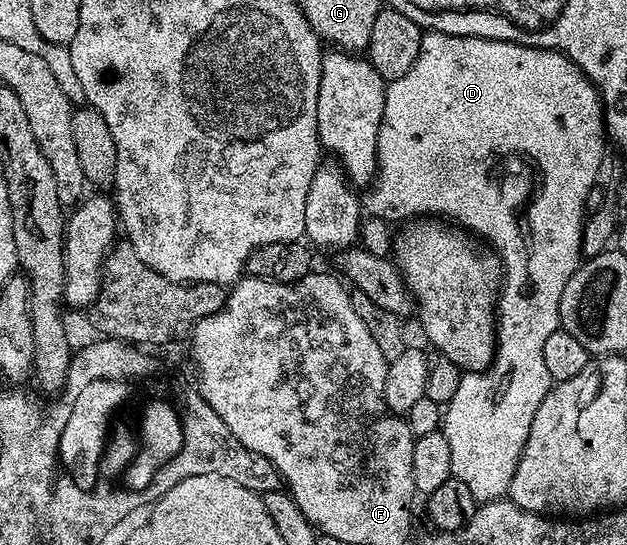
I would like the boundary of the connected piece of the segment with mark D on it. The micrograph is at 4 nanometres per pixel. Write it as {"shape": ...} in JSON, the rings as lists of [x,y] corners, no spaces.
{"shape":[[[425,31],[419,55],[411,69],[399,80],[389,81],[385,88],[383,121],[379,125],[377,146],[377,173],[363,195],[364,214],[387,221],[391,225],[401,225],[418,217],[444,217],[474,236],[482,235],[490,243],[486,244],[496,252],[501,261],[503,278],[501,294],[497,300],[497,352],[493,355],[493,363],[485,371],[464,372],[455,395],[443,407],[443,430],[447,437],[447,445],[451,445],[451,476],[463,481],[463,485],[471,489],[471,497],[475,497],[478,504],[508,496],[511,477],[519,465],[519,457],[525,448],[531,421],[535,421],[535,409],[539,409],[543,397],[547,397],[547,393],[554,386],[553,378],[547,373],[547,364],[543,361],[543,345],[547,342],[547,337],[551,337],[551,333],[555,333],[561,326],[559,313],[561,294],[569,278],[577,272],[577,268],[583,262],[581,230],[587,216],[585,202],[588,201],[589,194],[595,191],[599,165],[607,157],[605,143],[607,144],[607,132],[601,94],[595,84],[559,51],[524,47],[518,43],[498,39],[459,37],[442,31]]]}

